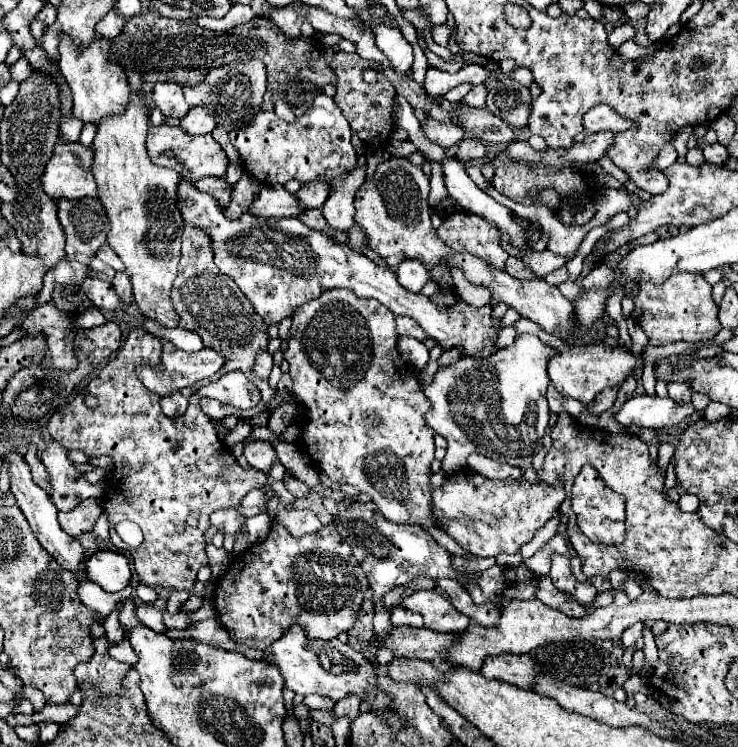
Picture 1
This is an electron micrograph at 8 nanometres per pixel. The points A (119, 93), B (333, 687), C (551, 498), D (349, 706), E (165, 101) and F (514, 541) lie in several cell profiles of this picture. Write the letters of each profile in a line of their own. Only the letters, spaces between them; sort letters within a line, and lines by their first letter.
A
B
C F
D
E

